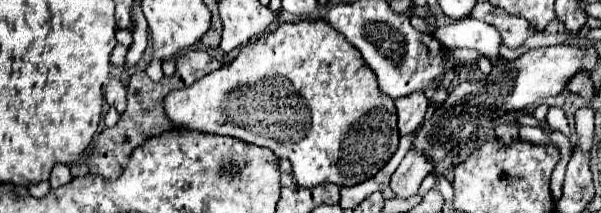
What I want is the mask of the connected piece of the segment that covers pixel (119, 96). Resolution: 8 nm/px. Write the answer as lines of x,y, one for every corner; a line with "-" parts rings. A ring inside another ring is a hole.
114,78
106,84
106,94
104,96
106,96
106,102
110,106
114,106
118,112
124,112
124,108
126,108
126,88
118,78

